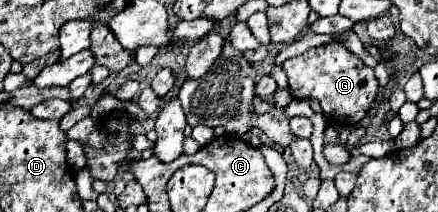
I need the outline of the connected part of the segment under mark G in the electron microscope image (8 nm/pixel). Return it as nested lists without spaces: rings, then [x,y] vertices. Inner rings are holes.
[[[337,42],[309,48],[307,52],[283,62],[283,70],[289,80],[291,94],[295,98],[317,98],[323,116],[331,126],[355,126],[371,110],[379,92],[379,82],[371,66],[365,66],[361,58],[351,54]]]

